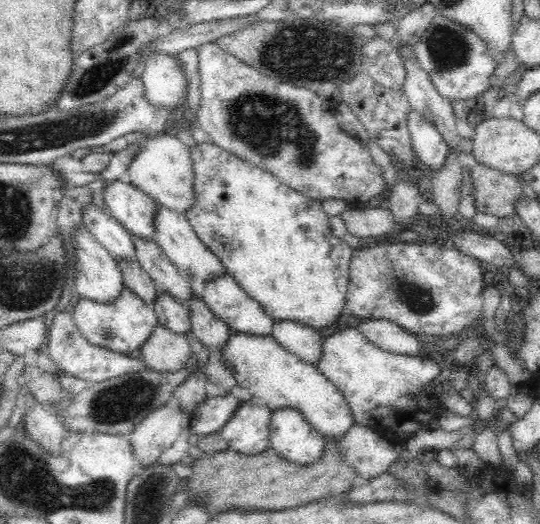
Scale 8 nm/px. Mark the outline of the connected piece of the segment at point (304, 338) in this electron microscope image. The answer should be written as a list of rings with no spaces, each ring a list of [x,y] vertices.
[[[296,320],[274,321],[272,335],[289,352],[301,357],[301,360],[315,364],[321,356],[323,337],[319,330],[305,326]]]

